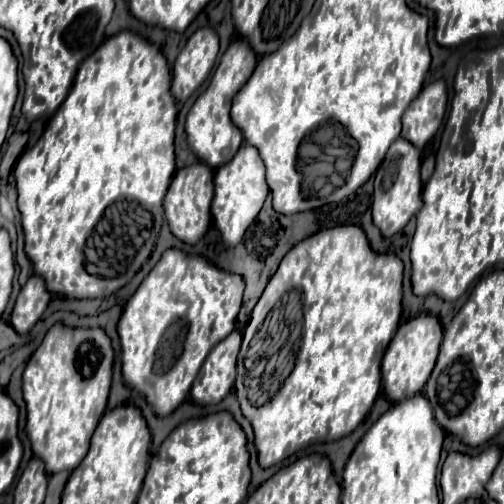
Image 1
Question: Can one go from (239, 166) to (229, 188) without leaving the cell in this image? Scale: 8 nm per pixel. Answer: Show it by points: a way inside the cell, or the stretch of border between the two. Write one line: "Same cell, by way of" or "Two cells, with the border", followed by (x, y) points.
Same cell, by way of (234, 176)

